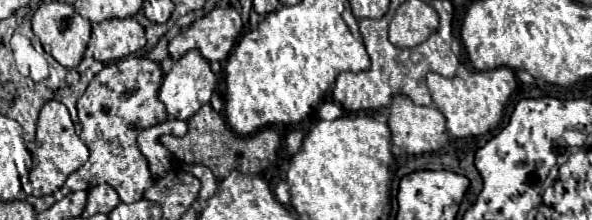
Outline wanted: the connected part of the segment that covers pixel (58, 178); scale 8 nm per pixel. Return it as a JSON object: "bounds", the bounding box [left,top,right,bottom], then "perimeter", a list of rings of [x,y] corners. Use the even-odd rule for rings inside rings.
{"bounds":[29,101,89,197],"perimeter":[[[47,101],[43,109],[39,111],[37,119],[37,141],[33,149],[33,169],[29,173],[29,181],[33,185],[33,195],[43,197],[43,195],[53,195],[55,191],[61,189],[65,179],[77,171],[89,157],[87,145],[79,139],[75,133],[73,121],[69,117],[67,107],[61,101]]]}

